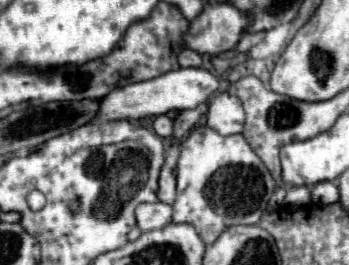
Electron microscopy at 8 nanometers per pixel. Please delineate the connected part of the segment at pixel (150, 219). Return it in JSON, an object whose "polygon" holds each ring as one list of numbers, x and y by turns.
{"polygon":[[162,202,140,204,136,208,136,220,138,220,138,228,142,232,162,228,162,226,166,226,166,224,172,222,172,206,162,204]]}

